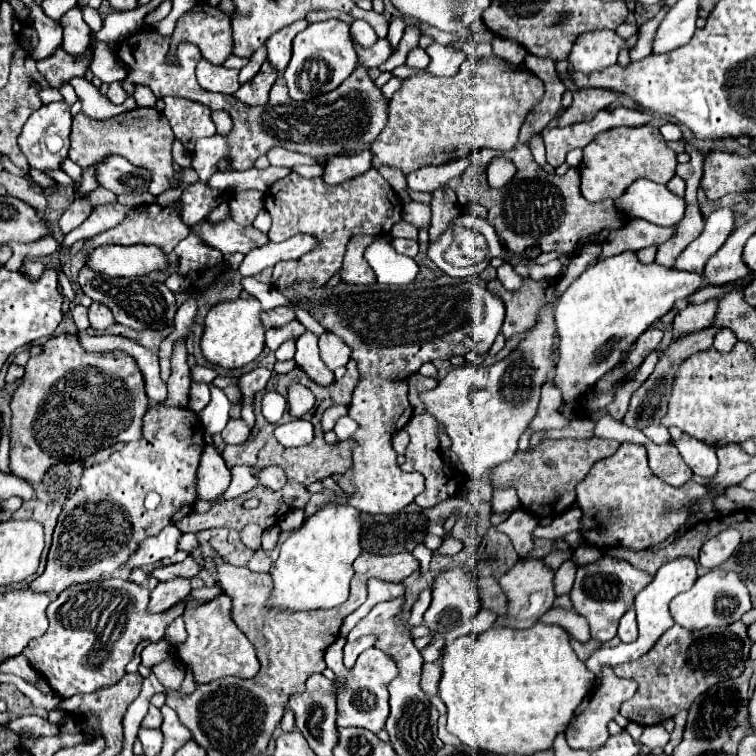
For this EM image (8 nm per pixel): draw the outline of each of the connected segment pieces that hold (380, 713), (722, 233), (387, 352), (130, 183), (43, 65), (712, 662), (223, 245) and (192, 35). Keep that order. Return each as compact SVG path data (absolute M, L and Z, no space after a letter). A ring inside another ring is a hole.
M339 637L326 650L324 660L326 666L334 670L340 678L346 678L346 688L338 688L338 726L358 726L358 728L366 728L374 734L378 734L380 730L384 730L388 714L390 714L390 706L388 706L388 684L398 676L398 668L396 668L396 660L378 650L378 648L368 648L366 652L362 652L354 664L354 668L344 668L341 662L343 657L343 647L345 638Z
M728 206L718 208L706 218L706 226L702 234L690 242L684 252L678 256L674 268L678 270L688 270L688 272L702 272L704 262L724 244L724 240L730 236L734 228L734 218L736 212Z
M474 280L454 284L454 286L440 286L440 288L426 288L426 290L404 290L404 292L368 292L366 294L350 294L338 296L330 302L322 304L314 318L328 330L340 336L350 348L352 358L358 362L362 380L356 386L350 402L350 418L354 418L360 428L356 430L354 438L358 446L354 448L354 486L356 492L348 500L352 506L370 512L370 514L396 514L404 510L418 494L424 492L424 476L418 472L404 472L396 462L396 452L390 444L392 434L402 430L408 420L412 418L414 410L408 402L408 388L406 376L416 372L420 364L432 360L448 360L452 354L468 354L470 350L478 352L480 356L488 354L490 346L494 344L496 334L502 328L504 320L504 304L498 296L492 296L484 286Z
M106 156L102 162L92 166L96 170L96 180L102 188L120 194L144 194L148 192L150 174L144 168L130 164L122 156Z
M58 46L54 50L54 54L50 54L48 58L38 62L38 70L40 70L40 74L46 76L46 80L48 80L48 84L52 88L58 88L62 82L66 82L66 80L70 80L74 76L84 78L92 56L94 56L92 48L88 48L80 56L70 56L68 52L64 52L62 46Z
M744 622L730 624L714 634L710 628L686 630L674 624L664 636L660 636L648 654L614 668L618 676L638 682L638 692L620 706L620 714L640 726L654 726L674 718L680 710L688 710L690 704L710 686L740 676L750 658L750 646L752 640Z
M226 218L220 224L198 224L192 228L200 228L200 236L208 240L214 248L220 248L224 254L242 252L248 254L262 244L268 244L268 236L254 226L240 226L232 218Z
M202 2L180 16L172 34L172 48L180 42L194 42L212 64L224 64L232 54L232 26L226 12Z

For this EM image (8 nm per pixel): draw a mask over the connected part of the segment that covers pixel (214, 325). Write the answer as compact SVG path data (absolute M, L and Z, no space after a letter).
M244 294L236 300L224 300L212 306L206 314L204 336L200 342L206 360L224 368L242 368L244 364L256 360L264 348L264 328L260 322L260 312L260 302L250 294Z

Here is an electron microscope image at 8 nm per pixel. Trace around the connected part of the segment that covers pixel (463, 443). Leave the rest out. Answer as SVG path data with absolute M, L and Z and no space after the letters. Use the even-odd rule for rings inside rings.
M548 306L540 316L540 324L528 332L510 356L488 367L462 364L452 368L436 388L420 392L426 410L444 426L452 442L450 448L458 454L468 478L482 478L484 472L512 460L516 454L518 438L536 414L540 388L554 368L554 336L554 308Z

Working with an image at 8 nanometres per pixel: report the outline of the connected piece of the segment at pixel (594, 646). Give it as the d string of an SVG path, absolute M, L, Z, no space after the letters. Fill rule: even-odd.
M572 638L572 646L574 646L574 650L576 650L576 656L578 656L582 662L586 662L598 648L602 648L602 644L600 644L598 640L590 640L588 644L580 644L580 642L574 640L574 638Z

